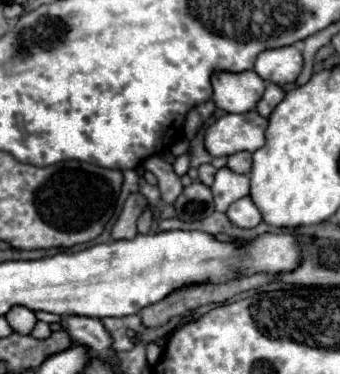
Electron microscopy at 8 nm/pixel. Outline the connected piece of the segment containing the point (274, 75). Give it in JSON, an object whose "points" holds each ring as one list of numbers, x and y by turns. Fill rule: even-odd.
{"points":[[284,46,266,50,256,58,256,74,266,82,274,84,292,84,302,72,304,60,296,46]]}

